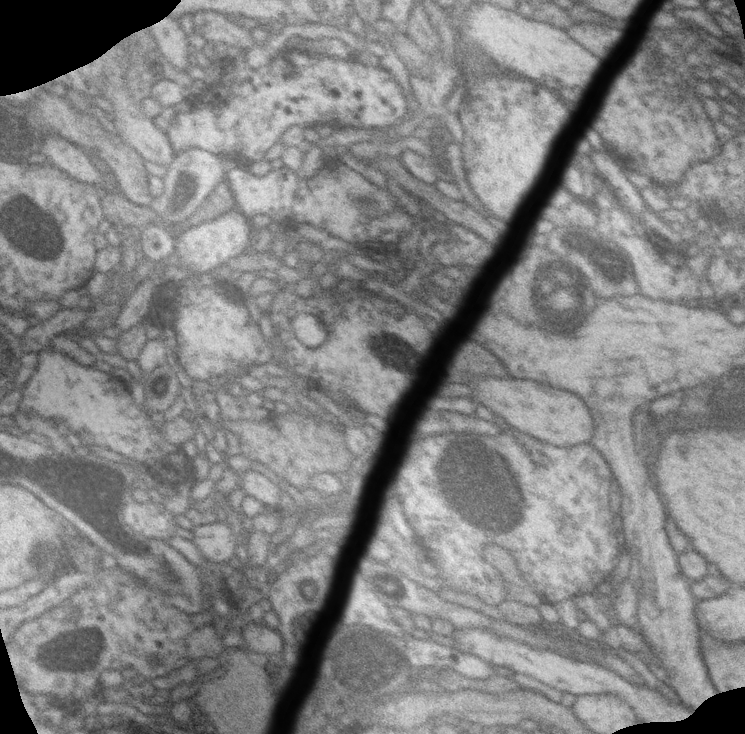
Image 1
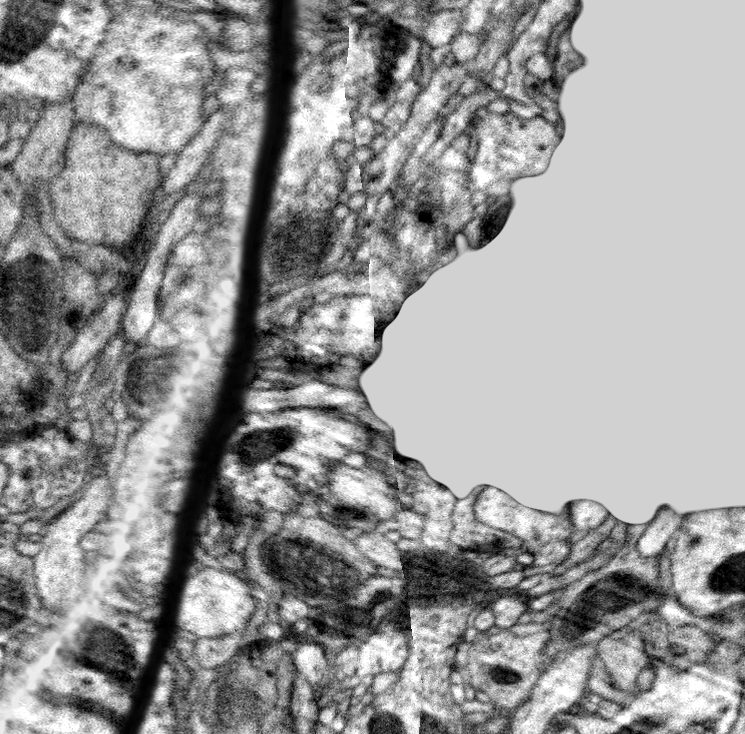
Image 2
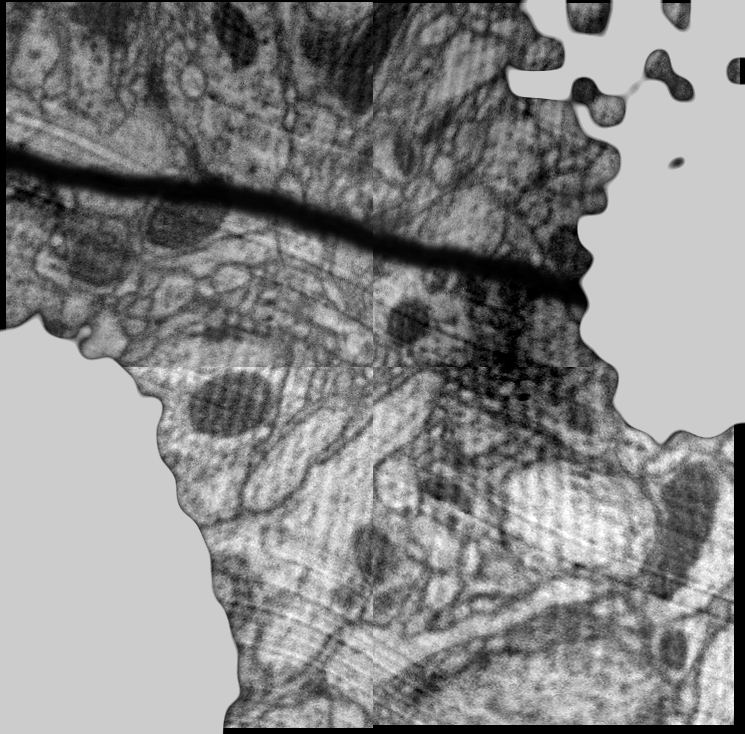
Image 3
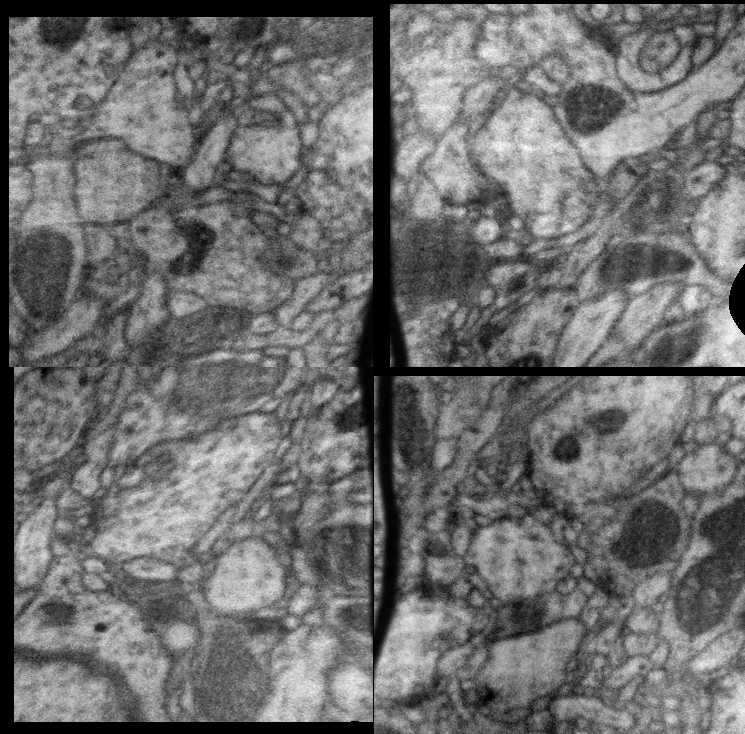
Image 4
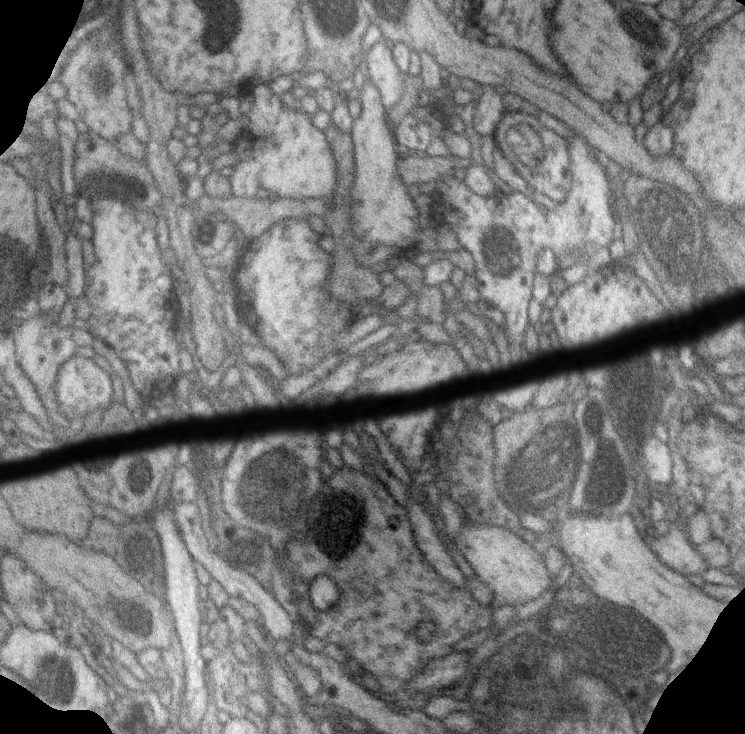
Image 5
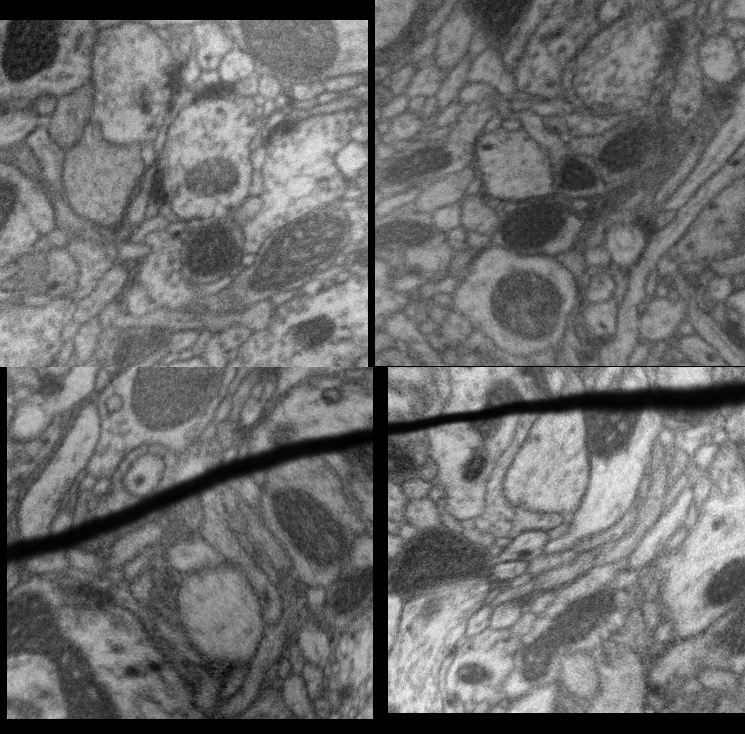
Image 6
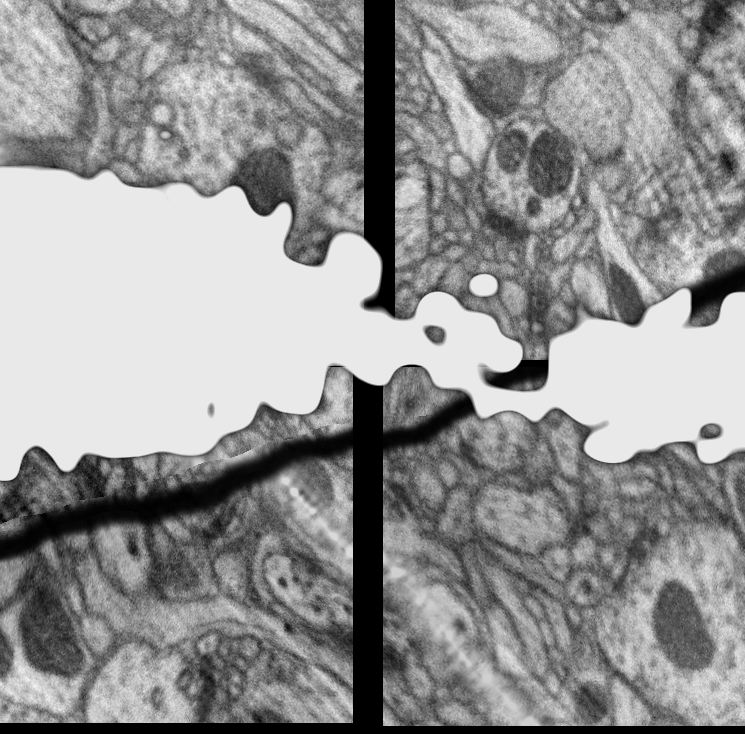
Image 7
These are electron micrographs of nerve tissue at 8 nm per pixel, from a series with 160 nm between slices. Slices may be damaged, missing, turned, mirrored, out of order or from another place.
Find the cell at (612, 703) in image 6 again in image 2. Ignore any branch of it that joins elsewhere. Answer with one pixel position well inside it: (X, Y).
(622, 651)

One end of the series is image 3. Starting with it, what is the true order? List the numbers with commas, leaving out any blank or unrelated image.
3, 1, 7, 5, 4, 2, 6

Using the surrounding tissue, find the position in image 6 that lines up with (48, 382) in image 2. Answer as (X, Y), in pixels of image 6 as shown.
(37, 360)

